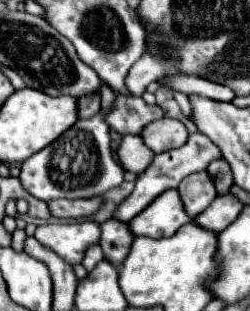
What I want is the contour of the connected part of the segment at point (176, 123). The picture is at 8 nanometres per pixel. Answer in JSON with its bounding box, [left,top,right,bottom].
[141,117,189,153]

